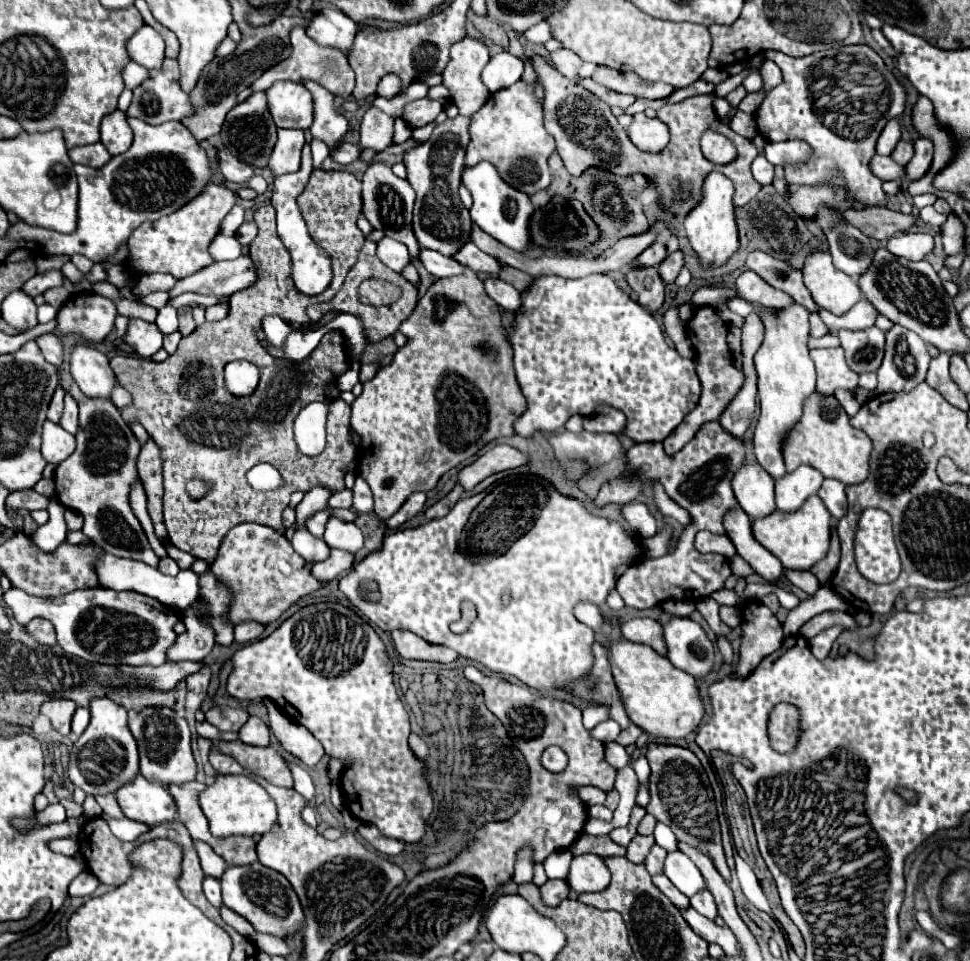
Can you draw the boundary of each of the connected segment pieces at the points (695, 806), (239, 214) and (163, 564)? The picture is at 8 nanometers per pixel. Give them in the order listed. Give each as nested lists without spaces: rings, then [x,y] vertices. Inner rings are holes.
[[[649,744],[645,756],[651,766],[651,778],[649,778],[651,802],[645,810],[653,814],[659,822],[667,824],[679,842],[685,842],[703,852],[705,856],[709,856],[717,872],[729,882],[731,872],[725,862],[721,846],[721,830],[715,810],[715,798],[699,758],[691,750],[673,744]]]
[[[233,206],[231,212],[225,216],[225,220],[221,222],[219,232],[221,232],[223,236],[233,236],[233,234],[237,232],[239,224],[243,224],[243,214],[245,214],[245,212],[243,212],[241,206]]]
[[[170,557],[161,558],[159,560],[158,570],[169,576],[176,576],[180,572],[177,563]]]

